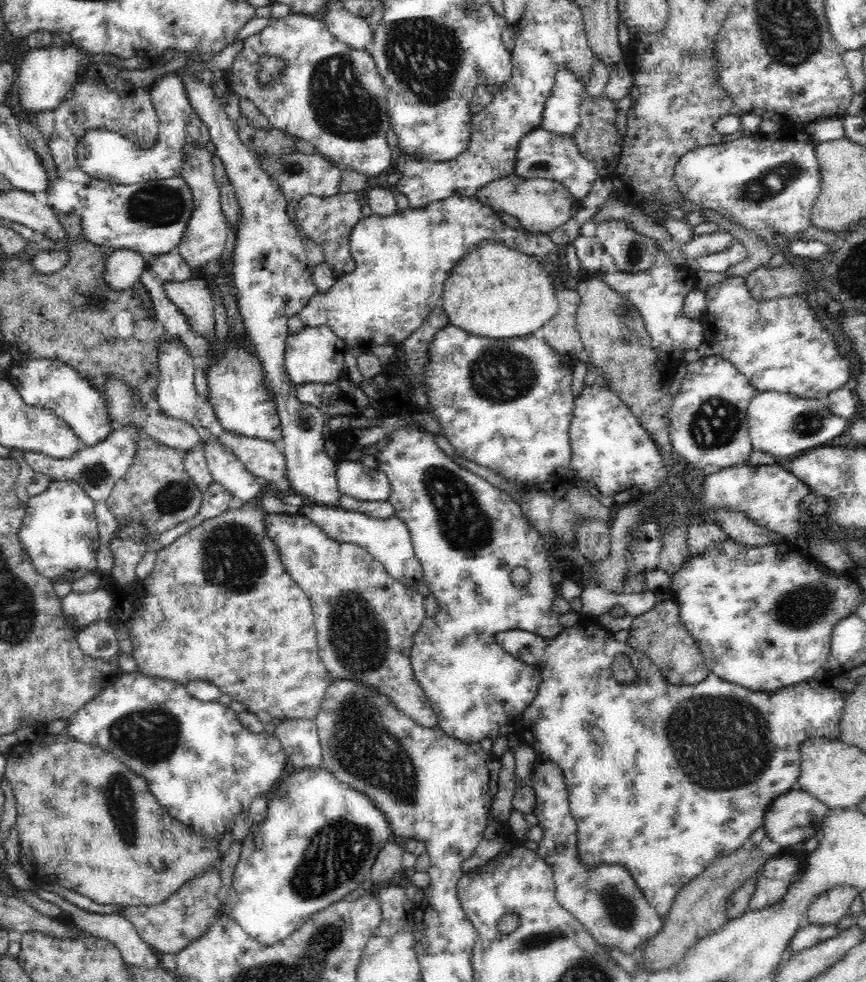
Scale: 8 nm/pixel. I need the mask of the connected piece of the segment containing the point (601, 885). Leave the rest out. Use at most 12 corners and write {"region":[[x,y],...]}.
{"region":[[562,770],[529,776],[538,855],[556,896],[601,945],[642,952],[663,930],[628,870],[577,860]]}

